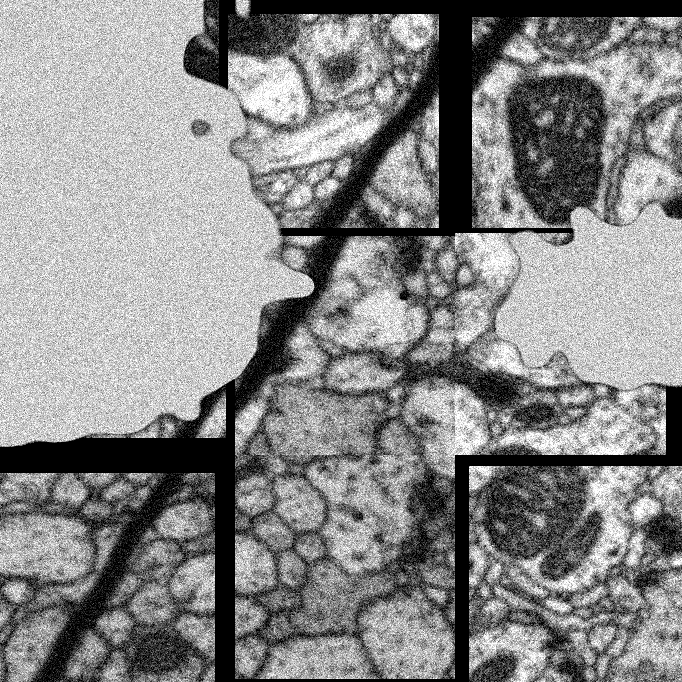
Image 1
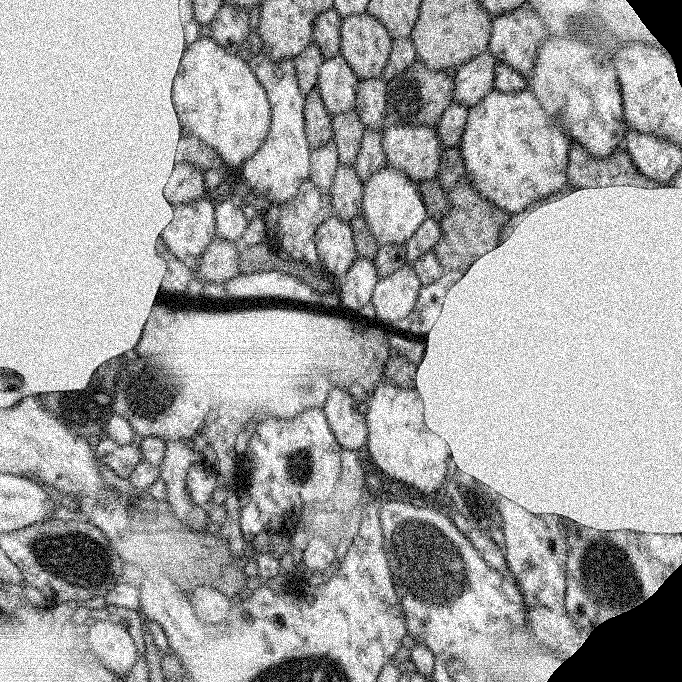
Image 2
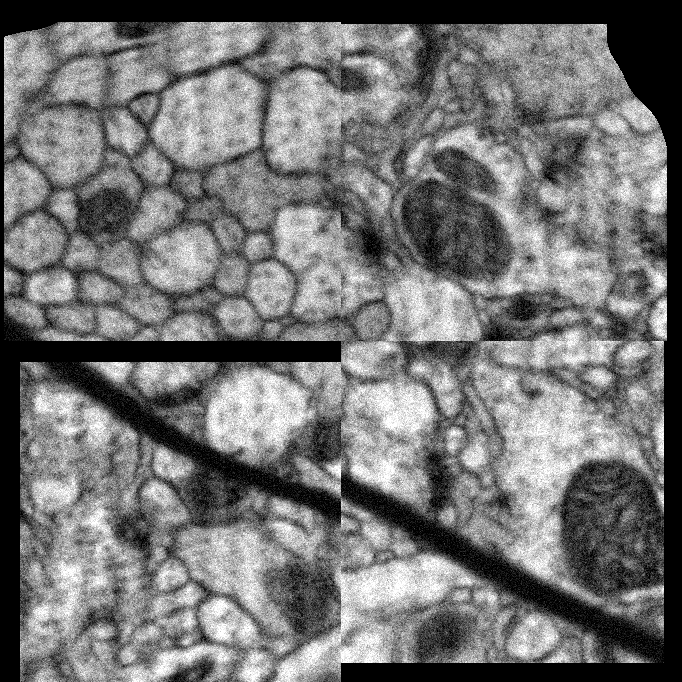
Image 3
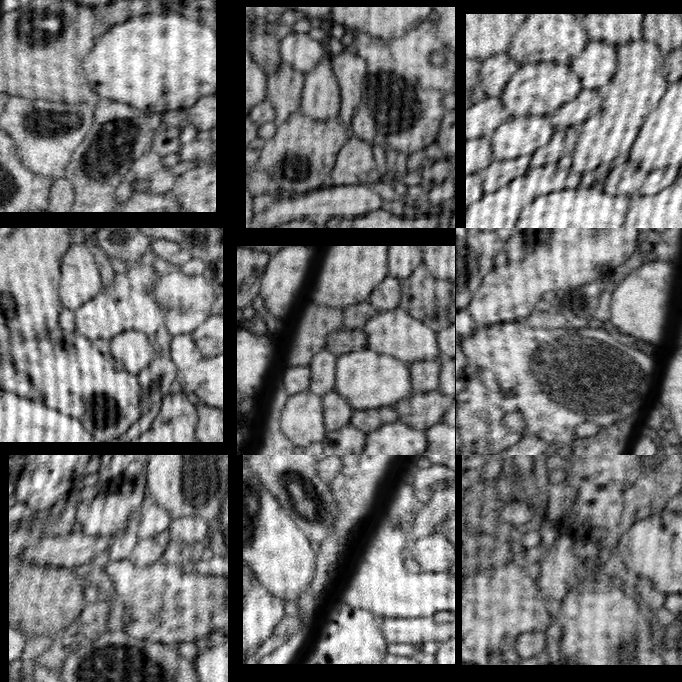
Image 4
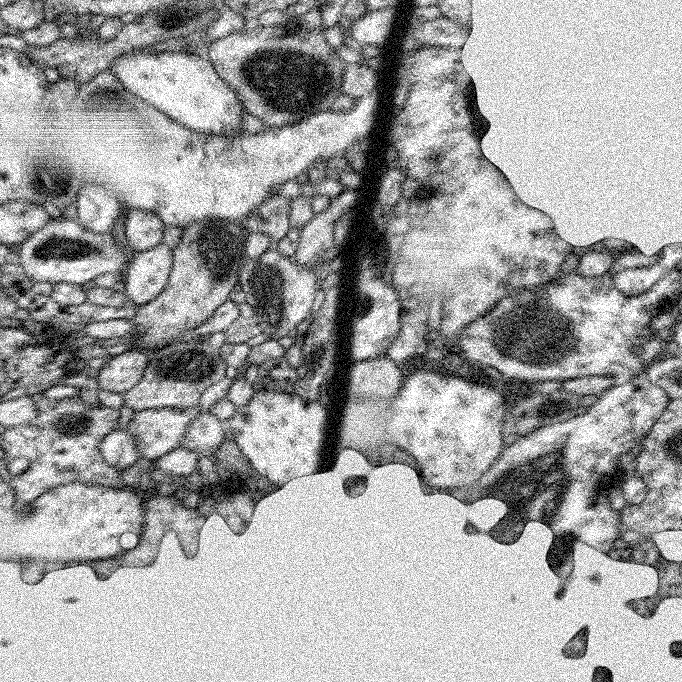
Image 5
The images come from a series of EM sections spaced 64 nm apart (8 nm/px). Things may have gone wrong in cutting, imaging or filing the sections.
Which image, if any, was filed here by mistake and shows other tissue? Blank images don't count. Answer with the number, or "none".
none

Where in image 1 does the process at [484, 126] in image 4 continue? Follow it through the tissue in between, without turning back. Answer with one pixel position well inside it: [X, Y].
[115, 624]

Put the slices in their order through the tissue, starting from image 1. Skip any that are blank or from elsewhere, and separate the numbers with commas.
1, 3, 5, 2, 4

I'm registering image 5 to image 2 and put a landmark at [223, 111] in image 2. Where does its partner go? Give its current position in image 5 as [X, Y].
[87, 514]

